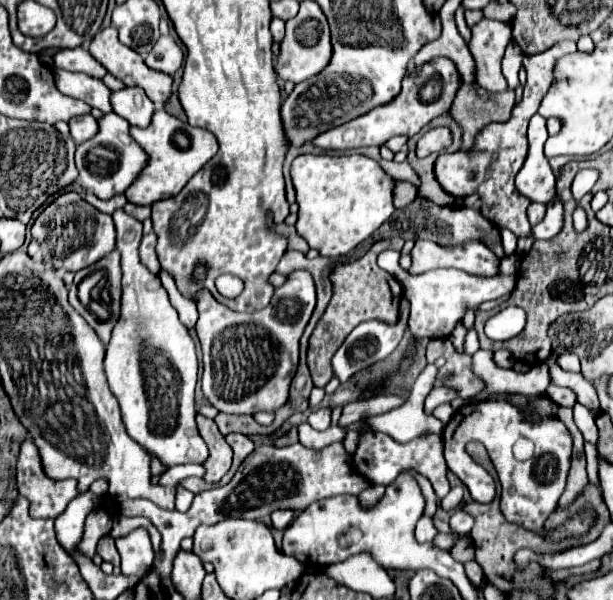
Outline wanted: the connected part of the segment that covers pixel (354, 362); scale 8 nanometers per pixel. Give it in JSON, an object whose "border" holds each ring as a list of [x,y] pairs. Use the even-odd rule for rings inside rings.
{"border":[[[402,305],[400,309],[400,319],[394,327],[382,323],[382,321],[364,321],[360,323],[358,327],[352,329],[350,337],[346,337],[346,341],[340,345],[340,349],[334,353],[332,357],[332,371],[334,371],[334,377],[340,381],[340,383],[346,383],[356,371],[364,369],[364,367],[370,367],[374,365],[376,361],[382,361],[386,359],[394,349],[396,345],[400,343],[402,339],[402,333],[406,329],[406,323],[408,323],[408,305]]]}

